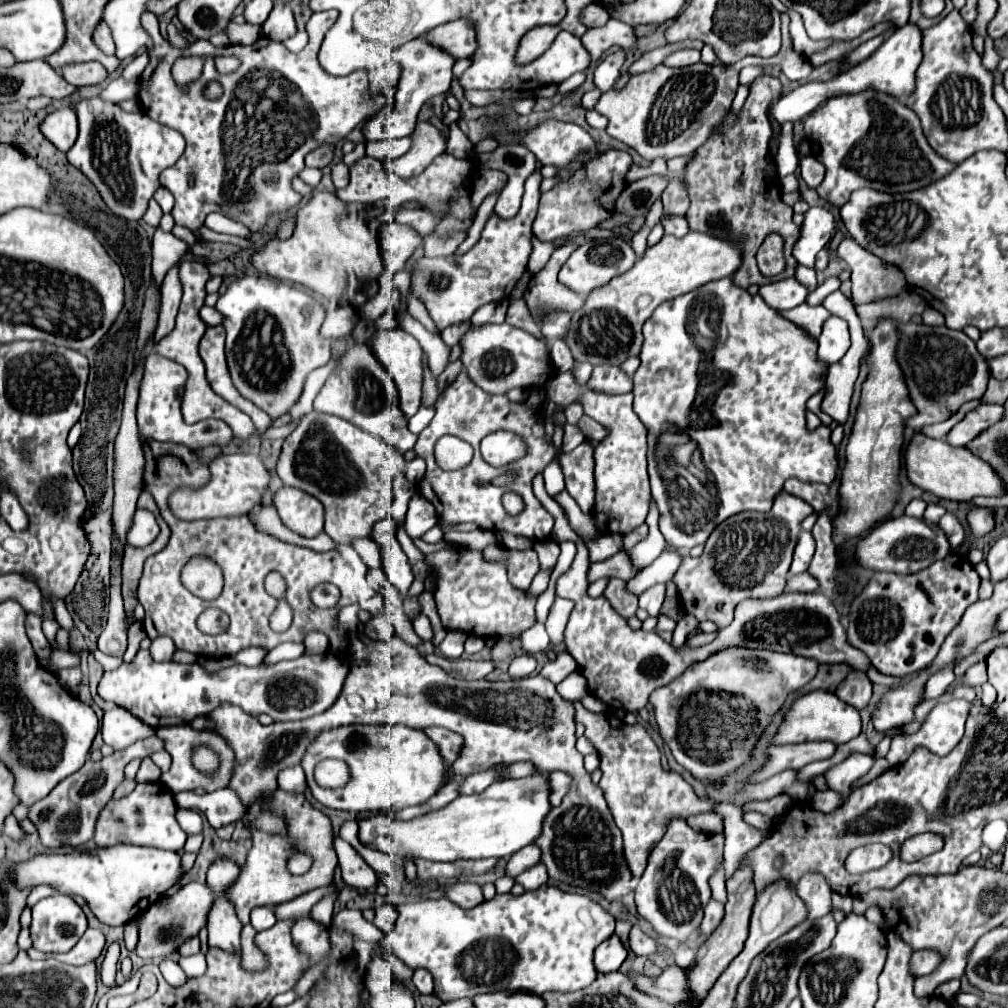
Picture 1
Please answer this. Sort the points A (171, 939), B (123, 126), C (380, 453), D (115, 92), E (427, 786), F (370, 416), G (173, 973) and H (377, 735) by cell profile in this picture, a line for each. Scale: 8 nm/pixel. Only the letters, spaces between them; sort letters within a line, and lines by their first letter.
A
B
C
D
E H
F
G

